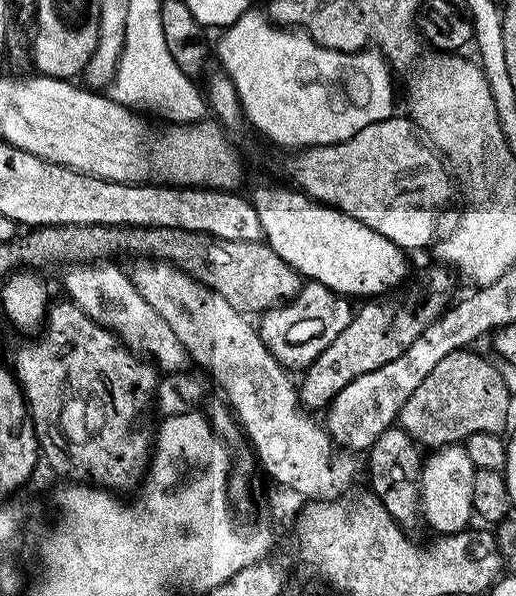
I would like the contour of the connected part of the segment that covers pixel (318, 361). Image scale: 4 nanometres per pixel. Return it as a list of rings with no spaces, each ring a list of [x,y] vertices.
[[[436,265],[429,270],[430,276],[433,277],[433,290],[428,290],[425,286],[406,285],[400,292],[393,292],[388,296],[378,296],[356,307],[351,324],[347,324],[347,328],[343,328],[343,332],[339,332],[335,336],[335,340],[331,340],[331,344],[325,347],[304,371],[305,379],[299,382],[302,407],[328,407],[333,397],[347,384],[351,384],[351,380],[355,380],[355,376],[363,376],[363,372],[371,372],[375,368],[383,368],[383,364],[391,364],[391,360],[399,360],[399,356],[403,356],[403,352],[407,352],[407,348],[411,348],[411,344],[415,344],[415,340],[419,340],[419,336],[425,329],[431,324],[435,324],[435,320],[439,320],[441,315],[450,309],[449,297],[453,294],[454,271],[448,265]]]

